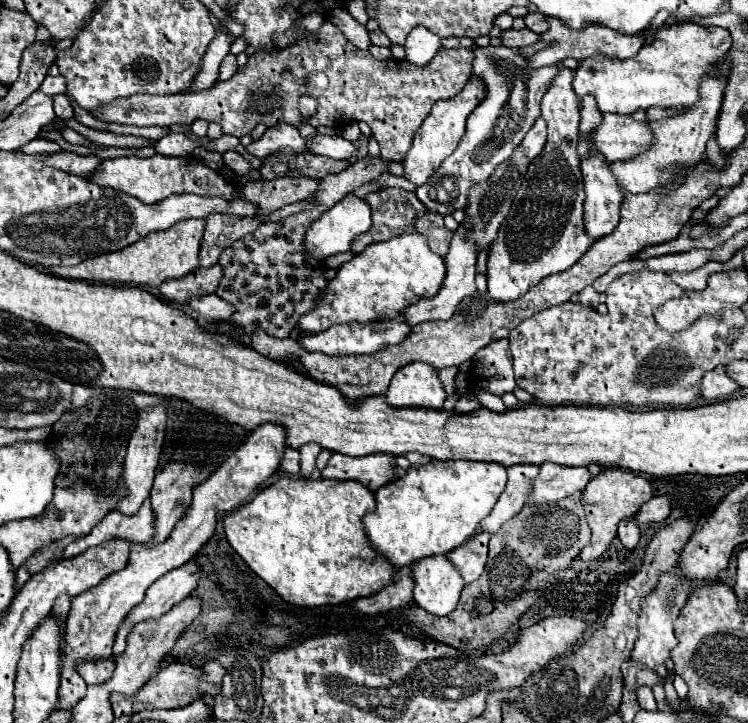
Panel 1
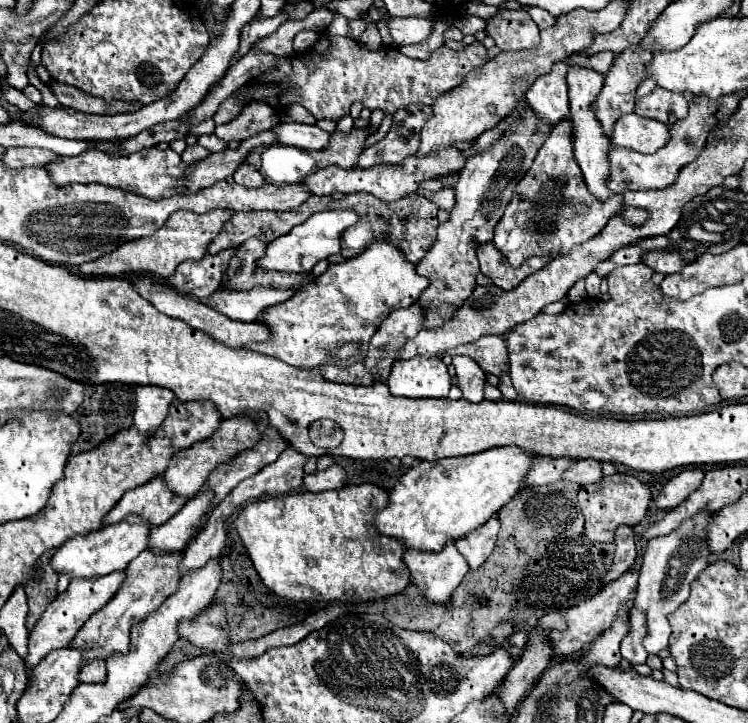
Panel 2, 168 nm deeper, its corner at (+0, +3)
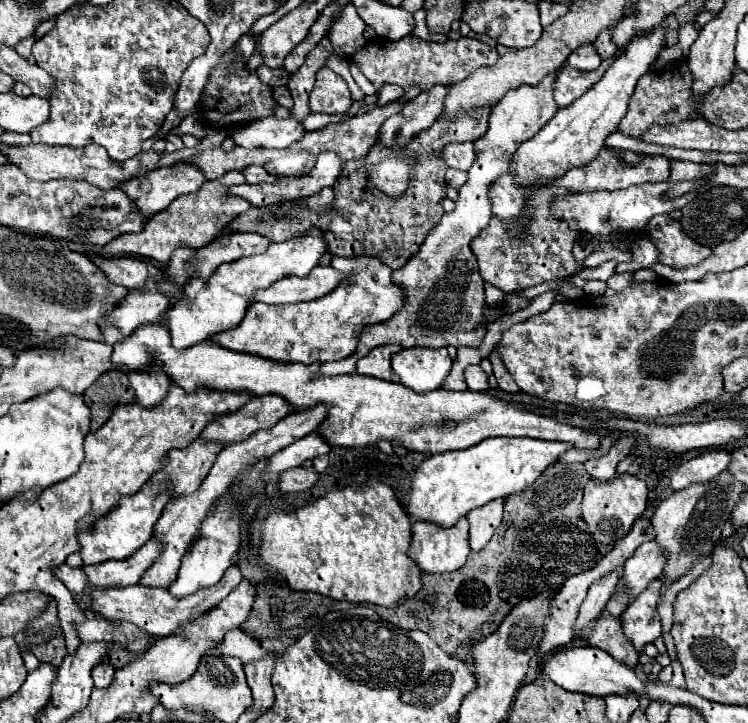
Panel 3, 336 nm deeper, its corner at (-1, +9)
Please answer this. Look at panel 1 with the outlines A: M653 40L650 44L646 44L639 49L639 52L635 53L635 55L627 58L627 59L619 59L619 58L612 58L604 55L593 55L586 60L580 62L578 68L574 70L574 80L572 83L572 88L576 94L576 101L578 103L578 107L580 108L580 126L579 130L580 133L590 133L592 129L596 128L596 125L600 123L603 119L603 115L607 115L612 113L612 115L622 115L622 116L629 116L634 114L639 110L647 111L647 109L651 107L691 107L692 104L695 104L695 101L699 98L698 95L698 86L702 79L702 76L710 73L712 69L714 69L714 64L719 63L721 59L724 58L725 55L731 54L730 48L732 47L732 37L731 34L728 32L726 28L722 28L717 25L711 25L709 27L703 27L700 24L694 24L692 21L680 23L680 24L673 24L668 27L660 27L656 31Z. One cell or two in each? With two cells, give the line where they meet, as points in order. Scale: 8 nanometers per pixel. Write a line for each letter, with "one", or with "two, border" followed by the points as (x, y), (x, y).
A: two, border (581, 109), (581, 102), (588, 95), (592, 95), (596, 107), (602, 115)

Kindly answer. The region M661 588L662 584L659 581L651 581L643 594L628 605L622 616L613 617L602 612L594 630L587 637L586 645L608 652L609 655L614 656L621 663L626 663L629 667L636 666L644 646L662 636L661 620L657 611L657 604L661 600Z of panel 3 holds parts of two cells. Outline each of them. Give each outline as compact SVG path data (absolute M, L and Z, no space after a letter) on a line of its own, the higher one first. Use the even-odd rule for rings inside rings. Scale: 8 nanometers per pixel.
M654 580L635 601L628 605L621 616L621 631L632 643L638 654L643 653L646 644L662 636L661 620L657 604L661 600L662 584Z
M602 612L585 643L608 652L609 655L614 656L621 663L626 663L629 667L634 667L638 663L639 654L632 643L624 638L621 631L621 616L613 617Z

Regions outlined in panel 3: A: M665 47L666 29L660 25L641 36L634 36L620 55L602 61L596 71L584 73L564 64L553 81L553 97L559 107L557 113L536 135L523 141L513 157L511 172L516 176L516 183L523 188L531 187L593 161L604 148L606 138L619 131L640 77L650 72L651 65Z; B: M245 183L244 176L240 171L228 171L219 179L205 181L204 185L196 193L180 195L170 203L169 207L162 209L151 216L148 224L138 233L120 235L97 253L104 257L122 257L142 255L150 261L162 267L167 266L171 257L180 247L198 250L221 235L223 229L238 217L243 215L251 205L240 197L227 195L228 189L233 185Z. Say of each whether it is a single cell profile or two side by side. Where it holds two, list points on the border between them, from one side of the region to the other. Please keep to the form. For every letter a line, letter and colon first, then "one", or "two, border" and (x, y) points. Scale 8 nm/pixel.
A: two, border (615, 57), (595, 82), (571, 103), (559, 108)
B: one

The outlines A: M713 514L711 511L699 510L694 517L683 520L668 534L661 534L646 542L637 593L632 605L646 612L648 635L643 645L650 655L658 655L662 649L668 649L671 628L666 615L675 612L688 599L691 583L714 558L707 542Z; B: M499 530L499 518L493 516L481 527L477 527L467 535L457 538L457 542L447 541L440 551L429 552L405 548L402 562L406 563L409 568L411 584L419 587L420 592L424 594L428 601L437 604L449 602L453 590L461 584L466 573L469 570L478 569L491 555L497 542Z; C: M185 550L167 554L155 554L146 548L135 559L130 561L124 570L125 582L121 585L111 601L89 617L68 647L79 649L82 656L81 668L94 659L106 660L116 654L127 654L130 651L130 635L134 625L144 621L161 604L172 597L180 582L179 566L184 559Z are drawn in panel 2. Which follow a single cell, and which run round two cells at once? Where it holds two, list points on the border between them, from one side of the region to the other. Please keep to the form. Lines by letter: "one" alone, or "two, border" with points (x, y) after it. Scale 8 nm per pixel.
A: one
B: two, border (455, 542), (456, 549), (470, 569)
C: one

